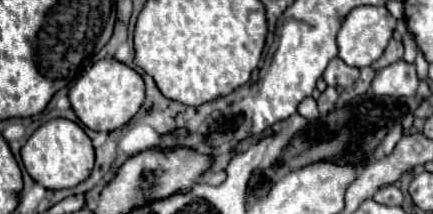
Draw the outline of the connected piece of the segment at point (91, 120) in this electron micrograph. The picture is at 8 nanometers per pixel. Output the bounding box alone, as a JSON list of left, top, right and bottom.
[68,58,144,132]

